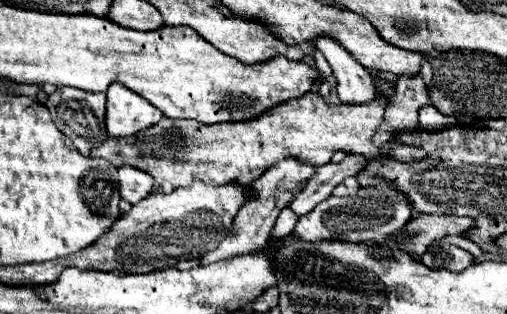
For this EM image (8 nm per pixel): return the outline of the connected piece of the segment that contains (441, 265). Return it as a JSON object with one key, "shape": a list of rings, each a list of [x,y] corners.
{"shape":[[[444,245],[440,249],[426,251],[420,259],[428,269],[446,269],[454,273],[460,273],[474,263],[474,257],[456,245]]]}

